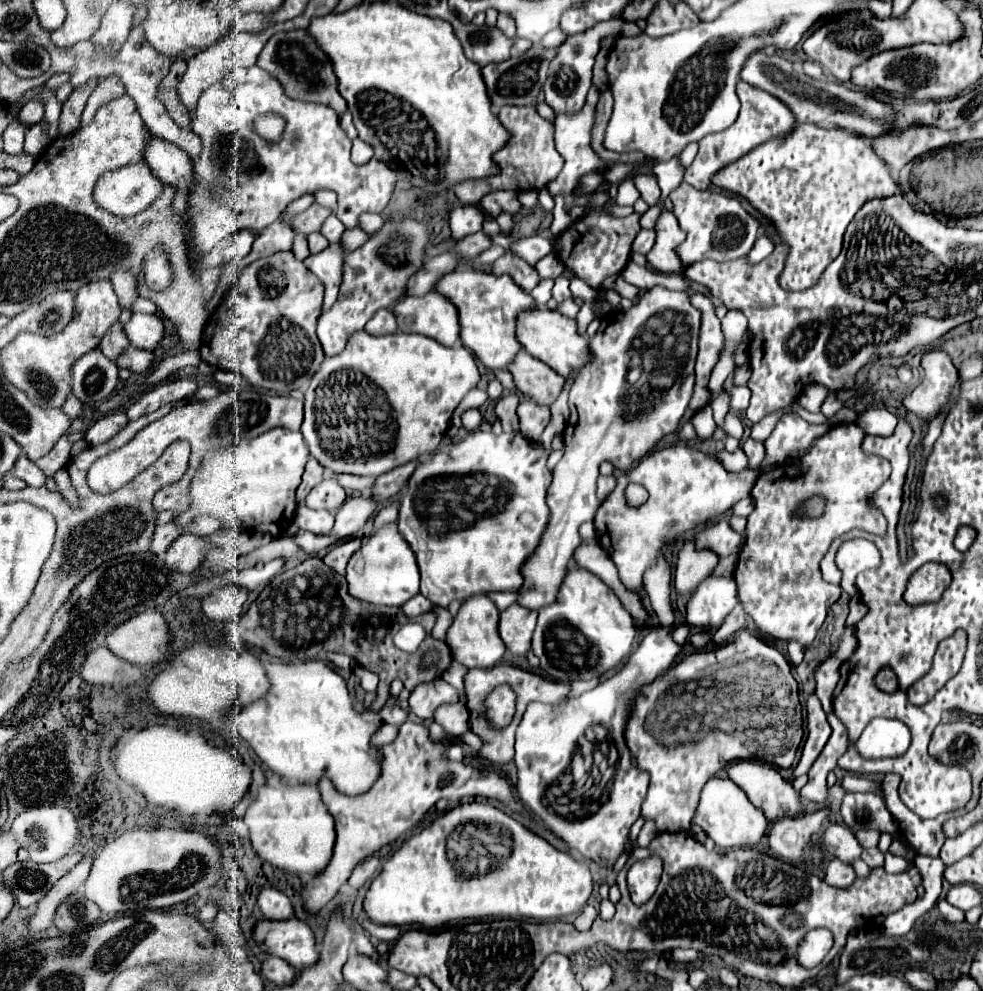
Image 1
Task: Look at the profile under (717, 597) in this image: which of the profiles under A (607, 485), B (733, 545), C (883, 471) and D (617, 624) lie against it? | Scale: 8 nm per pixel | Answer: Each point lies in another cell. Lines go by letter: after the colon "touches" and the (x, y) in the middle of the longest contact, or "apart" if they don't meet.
A: apart
B: apart
C: touches (736, 589)
D: apart

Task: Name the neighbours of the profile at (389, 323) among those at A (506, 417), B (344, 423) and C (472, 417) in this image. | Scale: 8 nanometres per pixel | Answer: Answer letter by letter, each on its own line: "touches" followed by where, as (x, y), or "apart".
A: apart
B: touches (379, 335)
C: apart

